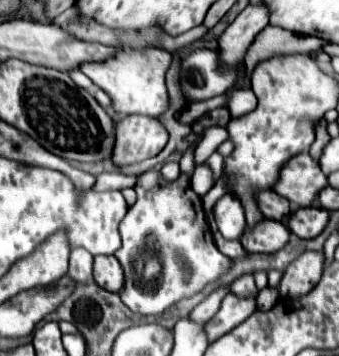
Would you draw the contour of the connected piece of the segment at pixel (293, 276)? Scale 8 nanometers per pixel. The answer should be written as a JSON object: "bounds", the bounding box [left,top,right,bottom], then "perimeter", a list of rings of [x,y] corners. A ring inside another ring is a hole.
{"bounds":[279,251,323,297],"perimeter":[[[305,251],[289,269],[283,273],[279,283],[279,297],[301,297],[307,295],[323,275],[323,255],[315,251]]]}

